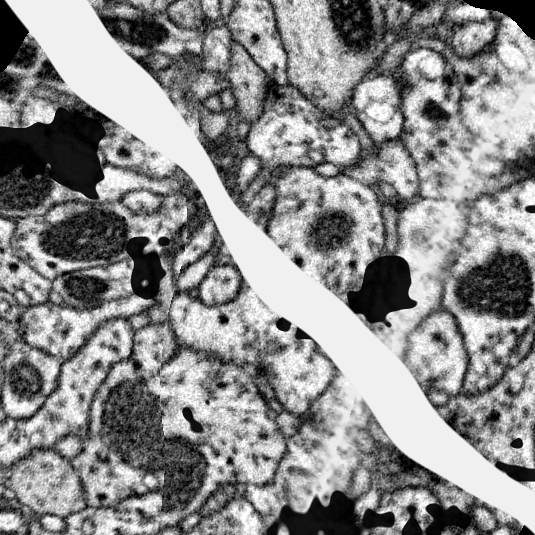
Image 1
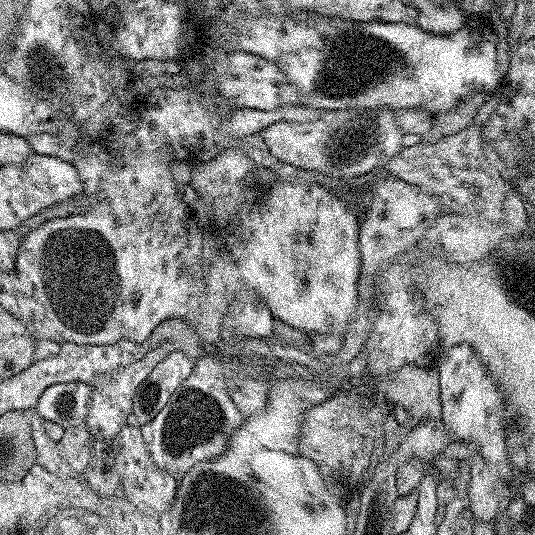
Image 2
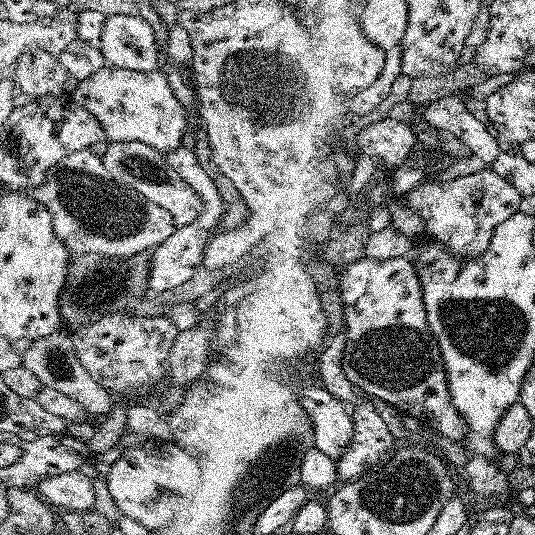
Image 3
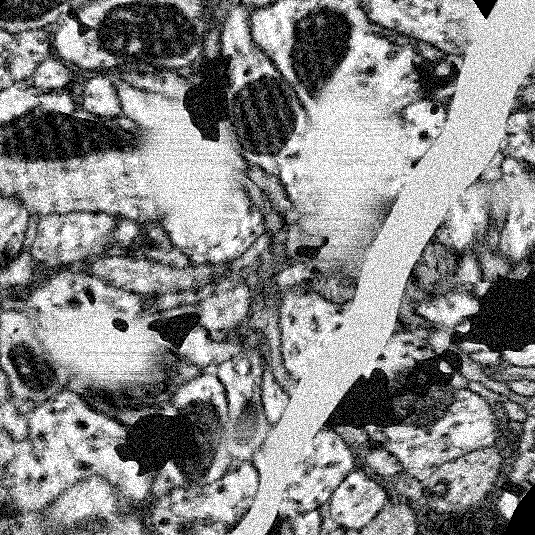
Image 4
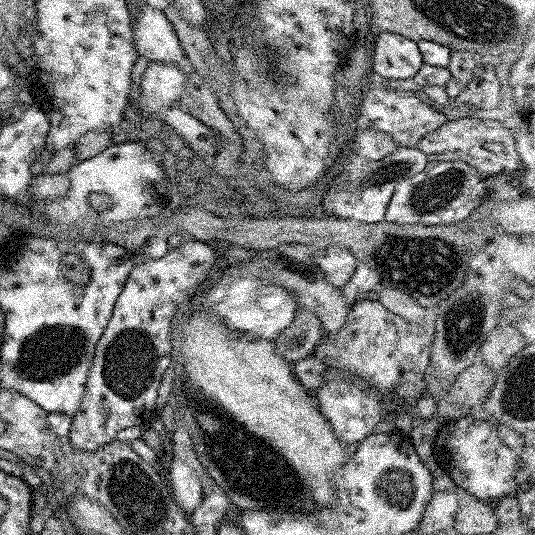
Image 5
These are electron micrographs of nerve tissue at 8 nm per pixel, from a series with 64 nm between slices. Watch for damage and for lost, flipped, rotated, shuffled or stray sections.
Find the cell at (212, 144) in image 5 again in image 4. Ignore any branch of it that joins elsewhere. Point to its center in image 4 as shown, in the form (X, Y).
(446, 312)

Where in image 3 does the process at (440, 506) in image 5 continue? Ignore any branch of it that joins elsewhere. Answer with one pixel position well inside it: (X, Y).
(74, 492)

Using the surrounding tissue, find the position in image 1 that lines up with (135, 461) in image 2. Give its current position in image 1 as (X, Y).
(13, 269)

